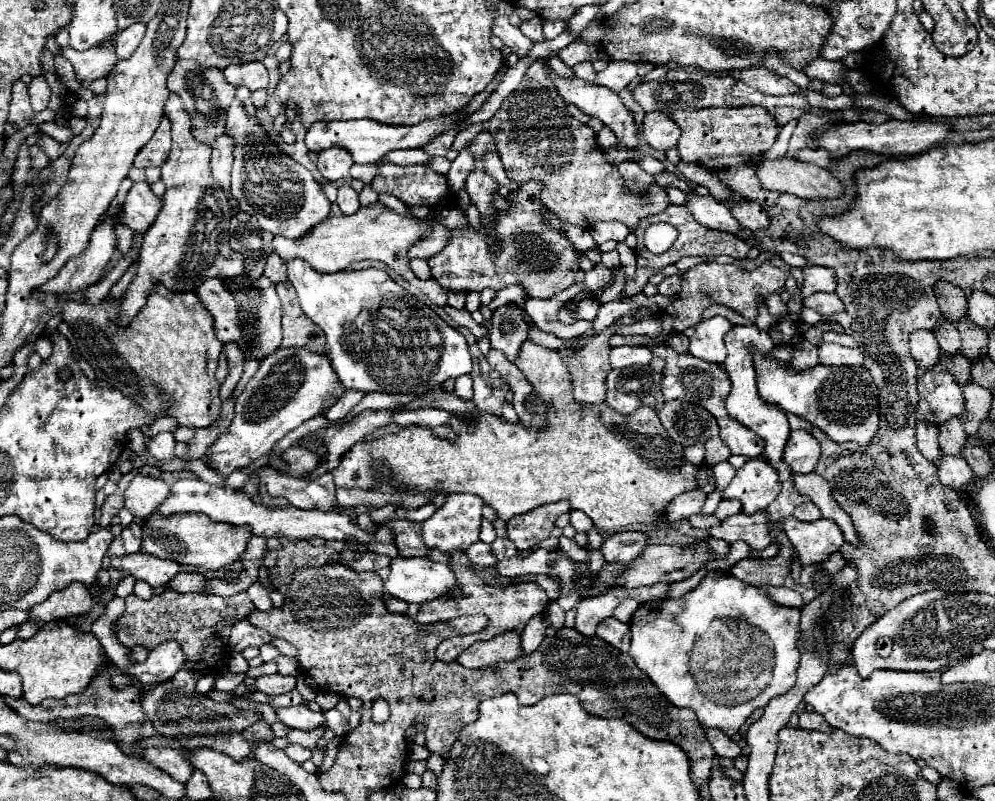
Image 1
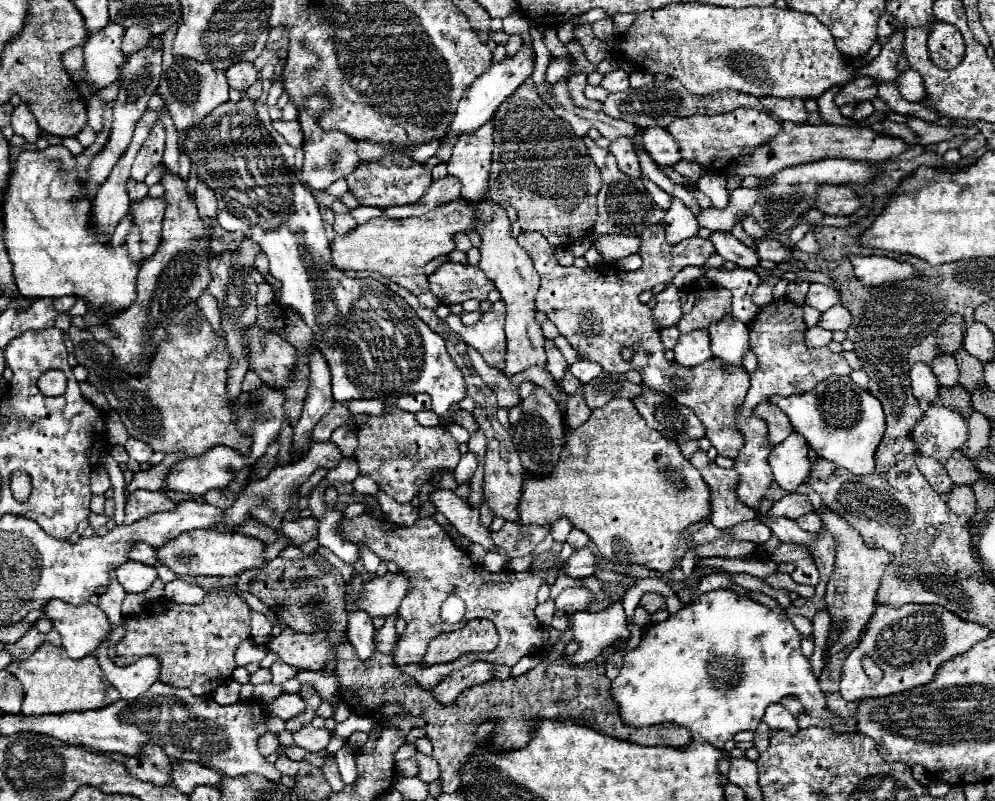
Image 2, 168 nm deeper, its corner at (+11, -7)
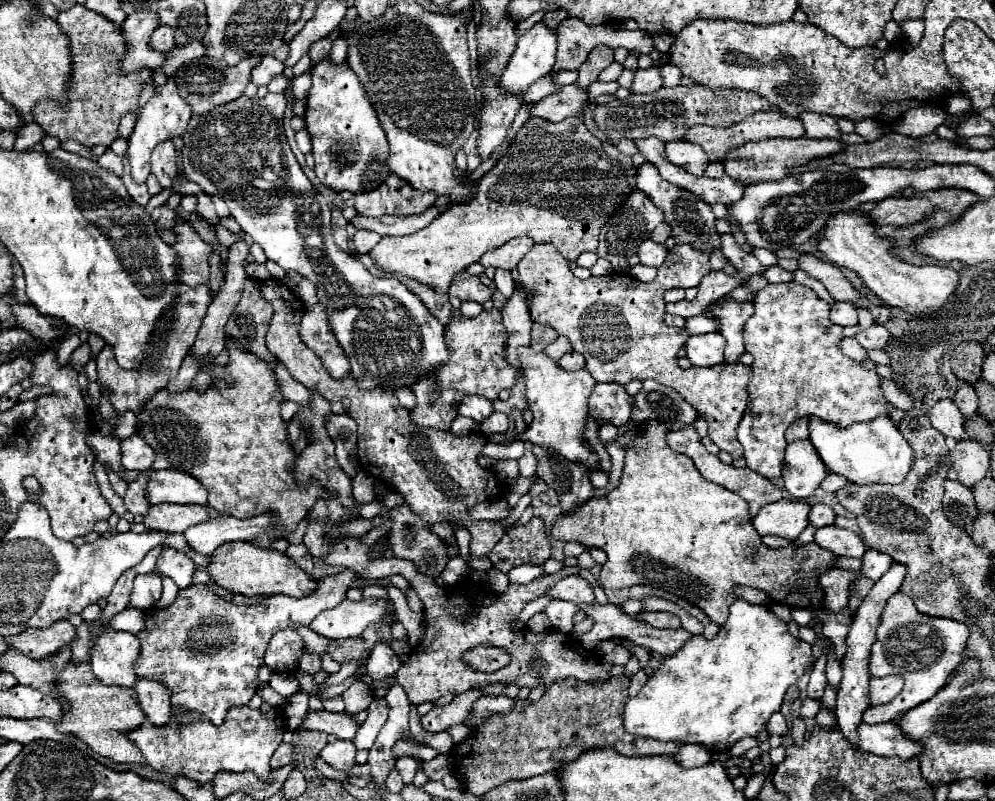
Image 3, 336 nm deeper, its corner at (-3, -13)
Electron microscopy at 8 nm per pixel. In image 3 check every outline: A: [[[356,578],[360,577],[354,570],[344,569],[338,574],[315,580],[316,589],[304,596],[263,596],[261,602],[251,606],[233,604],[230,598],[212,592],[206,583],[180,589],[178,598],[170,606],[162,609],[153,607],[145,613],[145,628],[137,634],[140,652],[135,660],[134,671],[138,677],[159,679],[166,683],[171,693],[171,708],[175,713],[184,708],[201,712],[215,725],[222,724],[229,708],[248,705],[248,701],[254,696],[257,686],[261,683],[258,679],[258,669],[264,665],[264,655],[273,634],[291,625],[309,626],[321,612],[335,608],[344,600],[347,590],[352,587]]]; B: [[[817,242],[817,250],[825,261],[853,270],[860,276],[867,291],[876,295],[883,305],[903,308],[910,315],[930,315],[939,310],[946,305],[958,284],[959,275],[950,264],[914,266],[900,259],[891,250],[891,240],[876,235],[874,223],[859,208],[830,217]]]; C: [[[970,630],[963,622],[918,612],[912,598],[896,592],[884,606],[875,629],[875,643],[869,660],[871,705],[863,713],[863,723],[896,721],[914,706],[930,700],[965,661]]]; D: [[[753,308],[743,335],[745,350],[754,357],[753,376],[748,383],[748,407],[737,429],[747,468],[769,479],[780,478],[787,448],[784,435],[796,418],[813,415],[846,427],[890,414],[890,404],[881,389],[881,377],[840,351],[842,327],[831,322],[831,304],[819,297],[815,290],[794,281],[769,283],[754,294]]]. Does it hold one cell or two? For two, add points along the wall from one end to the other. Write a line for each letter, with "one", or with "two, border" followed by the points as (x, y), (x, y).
A: one
B: one
C: two, border (871, 677), (884, 674), (898, 674), (903, 679), (901, 689), (890, 701), (871, 705)
D: one

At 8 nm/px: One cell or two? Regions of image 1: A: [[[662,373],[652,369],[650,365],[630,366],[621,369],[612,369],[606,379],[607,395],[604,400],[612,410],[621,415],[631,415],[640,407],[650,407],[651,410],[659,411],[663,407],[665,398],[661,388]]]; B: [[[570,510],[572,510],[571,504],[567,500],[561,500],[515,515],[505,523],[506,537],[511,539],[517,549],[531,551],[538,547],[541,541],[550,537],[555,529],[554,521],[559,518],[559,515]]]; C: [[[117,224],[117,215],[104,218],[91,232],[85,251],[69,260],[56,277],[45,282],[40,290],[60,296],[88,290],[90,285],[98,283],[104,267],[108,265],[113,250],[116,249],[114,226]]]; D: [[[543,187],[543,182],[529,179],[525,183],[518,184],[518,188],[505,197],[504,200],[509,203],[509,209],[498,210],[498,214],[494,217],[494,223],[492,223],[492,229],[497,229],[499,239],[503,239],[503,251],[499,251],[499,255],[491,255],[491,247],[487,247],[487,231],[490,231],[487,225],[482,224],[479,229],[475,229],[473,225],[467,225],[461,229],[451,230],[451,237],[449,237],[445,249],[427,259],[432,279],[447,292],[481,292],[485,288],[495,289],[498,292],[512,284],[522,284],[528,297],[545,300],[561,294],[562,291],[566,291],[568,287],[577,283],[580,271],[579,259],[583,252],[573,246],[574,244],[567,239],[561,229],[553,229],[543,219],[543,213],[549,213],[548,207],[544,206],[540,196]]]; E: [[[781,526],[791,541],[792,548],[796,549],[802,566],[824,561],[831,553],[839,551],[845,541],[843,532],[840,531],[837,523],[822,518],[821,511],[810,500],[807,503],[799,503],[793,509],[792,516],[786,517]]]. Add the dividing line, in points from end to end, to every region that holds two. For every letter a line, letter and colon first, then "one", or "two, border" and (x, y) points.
A: one
B: one
C: one
D: one
E: two, border (791, 516), (801, 521), (821, 518)

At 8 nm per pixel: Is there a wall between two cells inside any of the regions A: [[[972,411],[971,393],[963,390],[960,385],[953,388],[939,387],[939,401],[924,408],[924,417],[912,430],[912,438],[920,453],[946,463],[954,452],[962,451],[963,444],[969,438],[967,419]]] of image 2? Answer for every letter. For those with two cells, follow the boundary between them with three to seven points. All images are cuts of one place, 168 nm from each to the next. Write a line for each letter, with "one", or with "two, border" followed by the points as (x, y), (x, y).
A: two, border (937, 402), (953, 411), (957, 411), (966, 419)

